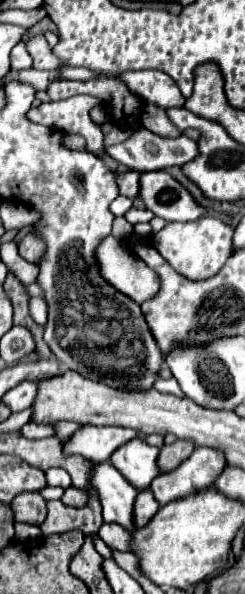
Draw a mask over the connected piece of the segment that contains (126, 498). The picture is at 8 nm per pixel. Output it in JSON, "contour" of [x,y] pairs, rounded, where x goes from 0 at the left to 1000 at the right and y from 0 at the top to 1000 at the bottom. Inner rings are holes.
{"contour":[[[449,778],[392,781],[367,811],[408,835],[424,879],[473,879],[547,896],[547,842],[563,825]]]}

